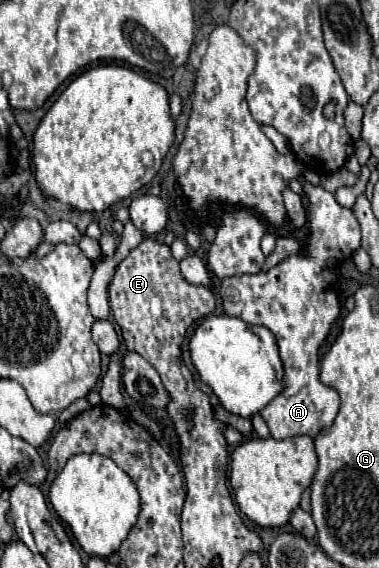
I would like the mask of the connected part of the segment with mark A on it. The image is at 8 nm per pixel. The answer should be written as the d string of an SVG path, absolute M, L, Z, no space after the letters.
M301 179L301 181L305 187L305 195L309 197L309 225L311 225L309 247L303 251L303 255L287 257L273 269L257 273L257 275L225 277L221 281L221 299L223 299L225 313L243 319L249 325L263 325L263 327L271 329L279 343L279 353L281 353L281 359L285 365L285 379L283 379L285 389L261 411L263 419L267 421L267 425L271 429L273 439L285 439L285 437L295 437L295 435L315 437L323 427L329 427L333 423L333 419L339 411L339 393L319 379L321 367L319 367L317 353L331 329L331 323L339 317L339 311L341 311L339 299L337 299L339 281L337 281L335 267L337 267L337 263L341 263L345 257L349 257L353 251L357 251L361 247L361 231L359 231L353 211L341 207L335 201L333 193L325 191L323 187L315 187L315 185L307 183L305 179Z

